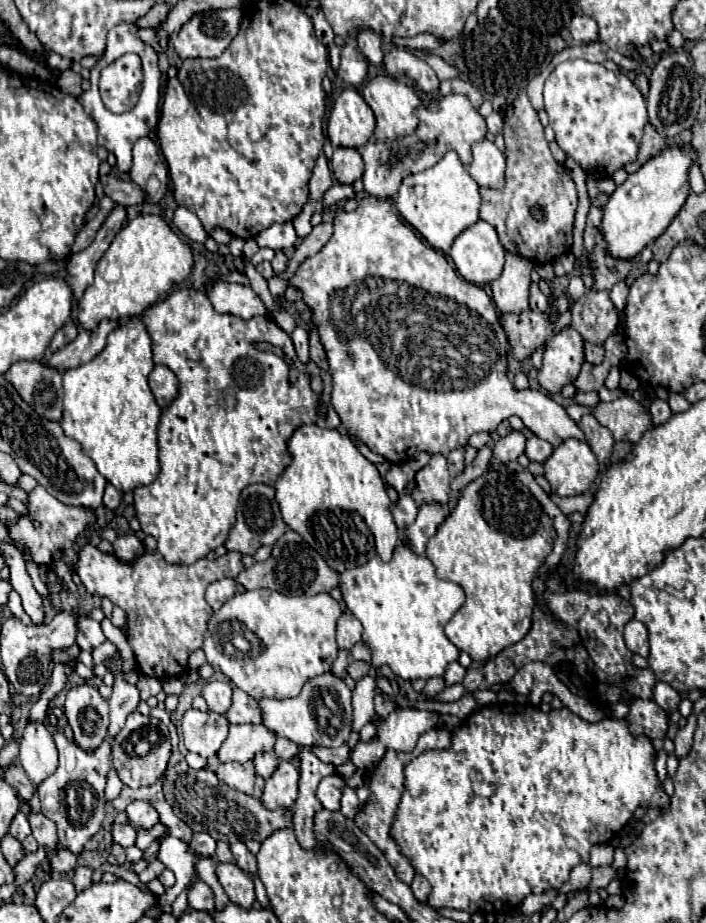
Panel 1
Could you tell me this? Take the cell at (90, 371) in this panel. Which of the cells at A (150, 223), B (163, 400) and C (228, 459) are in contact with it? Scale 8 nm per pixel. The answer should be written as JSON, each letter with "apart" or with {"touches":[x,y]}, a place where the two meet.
{"A":{"touches":[129,317]},"B":{"touches":[151,389]},"C":{"touches":[157,456]}}

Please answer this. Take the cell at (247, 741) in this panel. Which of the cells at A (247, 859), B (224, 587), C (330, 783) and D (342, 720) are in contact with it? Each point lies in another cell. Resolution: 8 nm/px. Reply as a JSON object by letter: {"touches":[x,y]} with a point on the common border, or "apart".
{"A":"apart","B":"apart","C":"apart","D":{"touches":[269,730]}}

